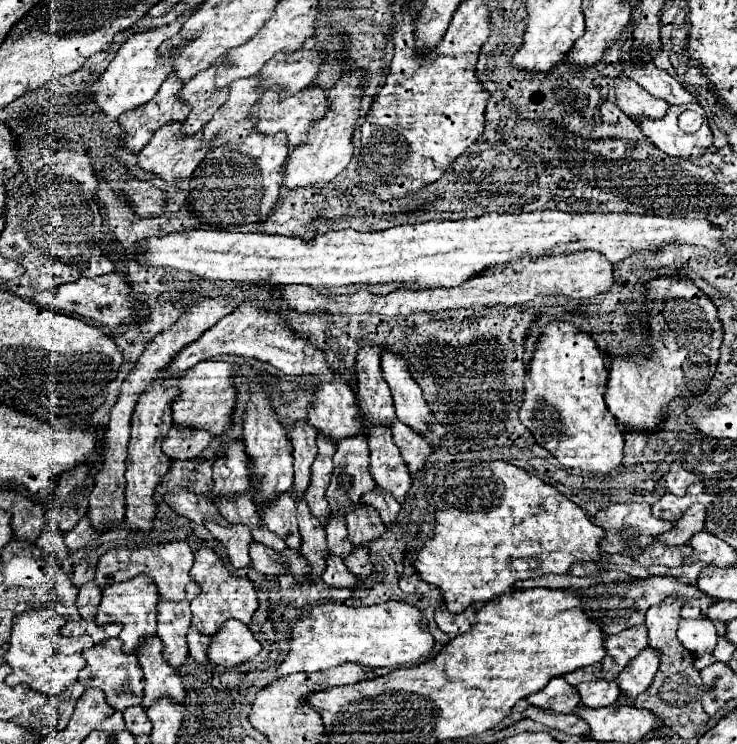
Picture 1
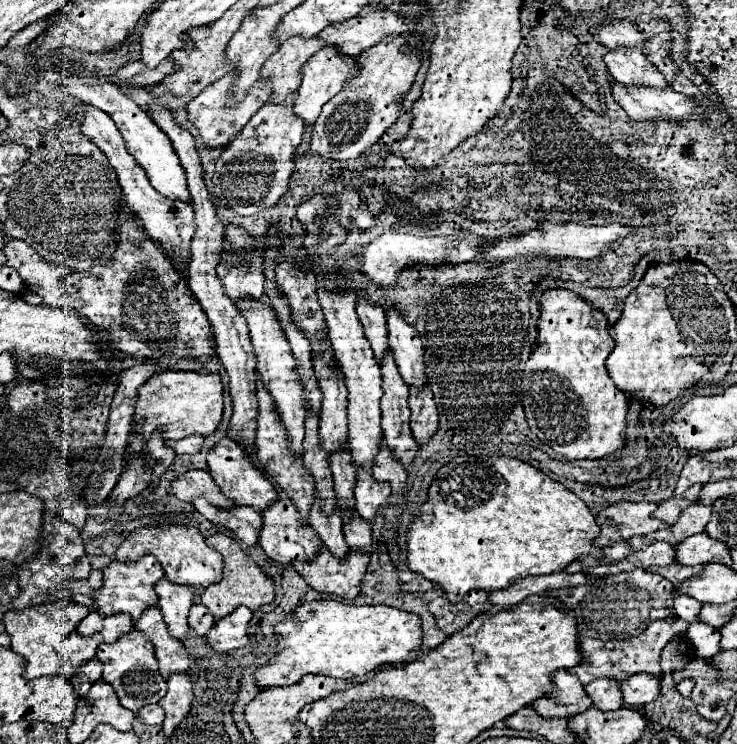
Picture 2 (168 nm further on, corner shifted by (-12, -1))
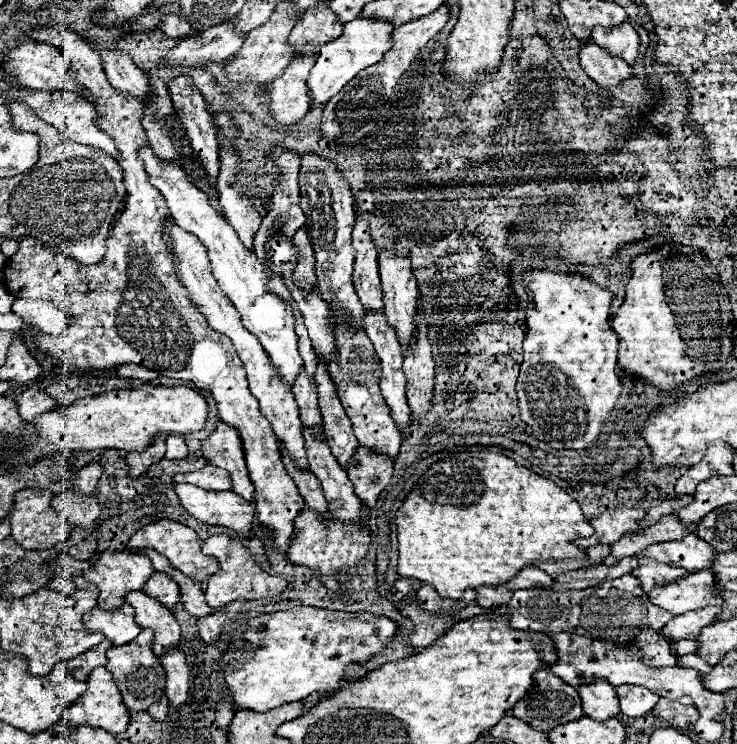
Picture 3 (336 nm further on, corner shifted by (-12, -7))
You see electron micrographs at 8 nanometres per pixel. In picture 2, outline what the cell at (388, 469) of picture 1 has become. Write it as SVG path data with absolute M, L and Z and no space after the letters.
M392 351L384 355L382 369L382 429L384 441L394 451L394 455L408 467L418 453L418 445L410 431L410 409L408 409L408 385L400 379Z

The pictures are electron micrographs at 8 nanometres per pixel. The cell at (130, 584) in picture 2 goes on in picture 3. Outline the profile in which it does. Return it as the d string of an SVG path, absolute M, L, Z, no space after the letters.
M104 551L98 555L94 569L90 573L78 575L76 585L84 589L86 585L98 587L98 607L100 609L120 609L124 605L124 595L130 591L142 591L146 581L152 577L152 561L144 553L126 553L126 551Z

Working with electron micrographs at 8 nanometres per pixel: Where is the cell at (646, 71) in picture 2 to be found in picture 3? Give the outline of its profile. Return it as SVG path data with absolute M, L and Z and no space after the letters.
M628 19L624 21L624 25L618 25L616 29L594 29L592 41L608 55L622 57L628 65L634 65L634 61L638 59L640 37Z

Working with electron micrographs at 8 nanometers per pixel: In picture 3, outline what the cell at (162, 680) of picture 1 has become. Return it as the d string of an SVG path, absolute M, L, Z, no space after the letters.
M128 593L126 603L136 609L136 623L142 629L154 631L152 649L156 657L164 657L174 647L180 647L180 625L174 619L174 613L168 613L158 601L152 601L146 593Z

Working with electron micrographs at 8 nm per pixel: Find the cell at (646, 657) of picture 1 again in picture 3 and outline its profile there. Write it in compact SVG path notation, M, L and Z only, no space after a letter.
M620 685L616 689L620 699L620 713L626 717L644 717L658 703L660 697L656 693L640 687L640 685Z

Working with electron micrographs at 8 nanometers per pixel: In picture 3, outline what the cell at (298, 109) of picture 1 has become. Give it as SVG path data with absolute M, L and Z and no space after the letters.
M354 19L354 21L346 23L342 35L336 41L324 45L324 49L316 57L316 63L308 77L310 103L314 103L314 105L326 103L330 97L340 93L340 89L350 79L354 79L362 69L378 63L390 47L392 29L394 27L388 25L386 21L372 21L372 19Z

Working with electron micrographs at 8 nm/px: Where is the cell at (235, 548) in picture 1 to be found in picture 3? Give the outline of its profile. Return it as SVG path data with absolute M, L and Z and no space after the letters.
M188 483L176 485L174 491L182 507L198 521L232 529L238 535L248 535L252 531L254 507L250 501L236 497L236 493L212 493Z

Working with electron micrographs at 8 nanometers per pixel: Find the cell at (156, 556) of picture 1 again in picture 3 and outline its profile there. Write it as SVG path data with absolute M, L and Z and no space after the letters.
M162 519L158 523L152 523L152 525L146 525L142 527L138 533L134 533L128 541L128 549L132 551L144 551L144 549L156 549L158 553L162 553L170 565L178 571L182 571L186 577L190 577L192 581L196 583L206 583L208 577L220 573L220 563L214 559L214 557L208 557L200 551L200 539L196 535L194 529L182 525L182 523L176 523L176 521L168 521L168 519Z

